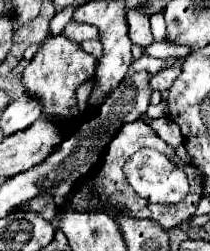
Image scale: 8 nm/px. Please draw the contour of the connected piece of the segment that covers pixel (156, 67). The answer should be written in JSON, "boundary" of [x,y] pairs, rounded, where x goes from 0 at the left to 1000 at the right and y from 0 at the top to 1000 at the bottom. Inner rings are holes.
{"boundary":[[[681,219],[662,235],[629,243],[624,271],[643,287],[695,279],[719,291],[719,299],[738,299],[776,271],[790,275],[819,267],[838,243],[843,235],[833,231],[781,239]]]}

